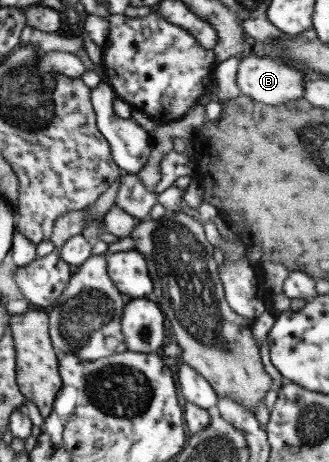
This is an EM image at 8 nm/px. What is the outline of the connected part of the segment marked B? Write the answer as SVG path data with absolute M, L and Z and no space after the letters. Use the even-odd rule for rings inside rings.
M248 53L239 57L236 67L235 83L240 96L266 104L278 105L302 98L302 86L308 75L300 69L292 69L286 63L273 57L258 57Z

